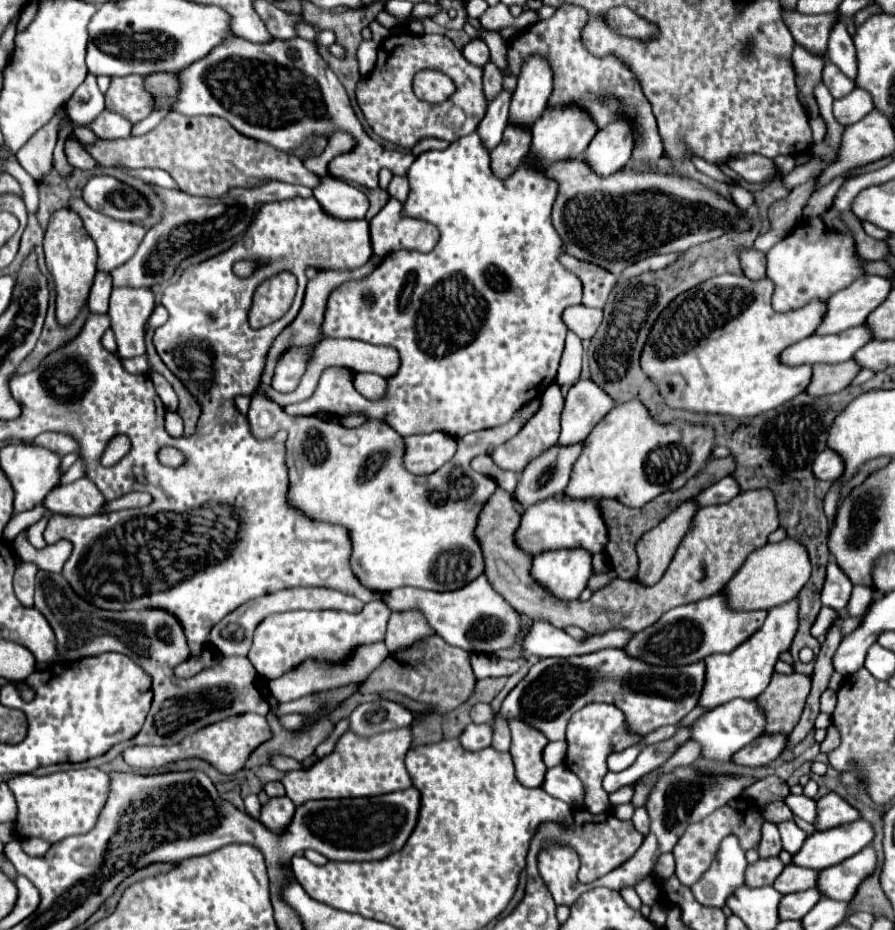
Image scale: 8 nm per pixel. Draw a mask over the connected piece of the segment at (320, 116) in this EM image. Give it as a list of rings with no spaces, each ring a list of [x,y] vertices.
[[[229,36],[209,54],[209,58],[197,60],[185,70],[177,72],[175,78],[179,90],[171,100],[171,110],[185,116],[225,118],[241,134],[277,146],[289,154],[301,148],[313,136],[329,138],[333,130],[353,134],[353,138],[357,138],[357,150],[333,158],[331,174],[353,180],[361,186],[377,188],[377,174],[381,168],[387,168],[397,176],[405,176],[415,160],[413,154],[381,148],[365,134],[349,104],[343,84],[327,68],[315,42],[293,38],[253,44],[237,36]]]

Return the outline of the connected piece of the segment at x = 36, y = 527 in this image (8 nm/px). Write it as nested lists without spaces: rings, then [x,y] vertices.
[[[42,518],[37,523],[29,526],[29,528],[25,528],[23,532],[25,532],[25,536],[27,536],[27,540],[31,542],[31,544],[45,544],[45,540],[43,540],[43,532],[47,526],[48,518]]]

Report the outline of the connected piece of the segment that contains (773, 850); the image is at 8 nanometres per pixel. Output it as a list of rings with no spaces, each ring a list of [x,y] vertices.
[[[765,820],[761,826],[761,844],[759,844],[759,856],[767,858],[767,856],[779,856],[781,852],[781,836],[779,830],[773,822]]]

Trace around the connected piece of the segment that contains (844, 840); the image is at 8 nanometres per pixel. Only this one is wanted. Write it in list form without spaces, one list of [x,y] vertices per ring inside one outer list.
[[[855,820],[845,826],[835,826],[833,830],[813,832],[811,836],[807,836],[801,850],[791,858],[791,862],[795,866],[819,872],[857,854],[867,844],[871,844],[871,838],[873,838],[873,828],[865,820]]]

